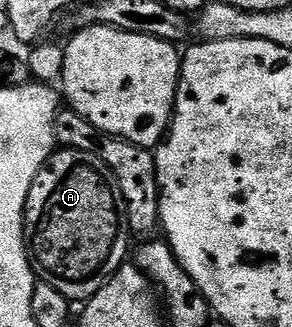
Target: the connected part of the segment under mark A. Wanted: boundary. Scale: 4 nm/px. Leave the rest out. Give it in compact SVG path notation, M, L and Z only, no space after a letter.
M74 148L54 151L53 155L49 157L49 161L39 170L39 174L27 194L27 202L25 203L25 246L29 250L29 264L33 267L34 277L37 280L47 282L47 286L55 286L55 290L59 290L59 294L63 294L70 302L77 302L77 300L81 300L80 302L88 301L89 297L95 295L102 284L110 276L114 276L118 268L126 263L128 256L125 255L128 252L130 255L131 252L129 240L131 241L131 233L125 223L125 203L121 197L119 186L115 182L115 178L108 166L95 154L87 154Z

